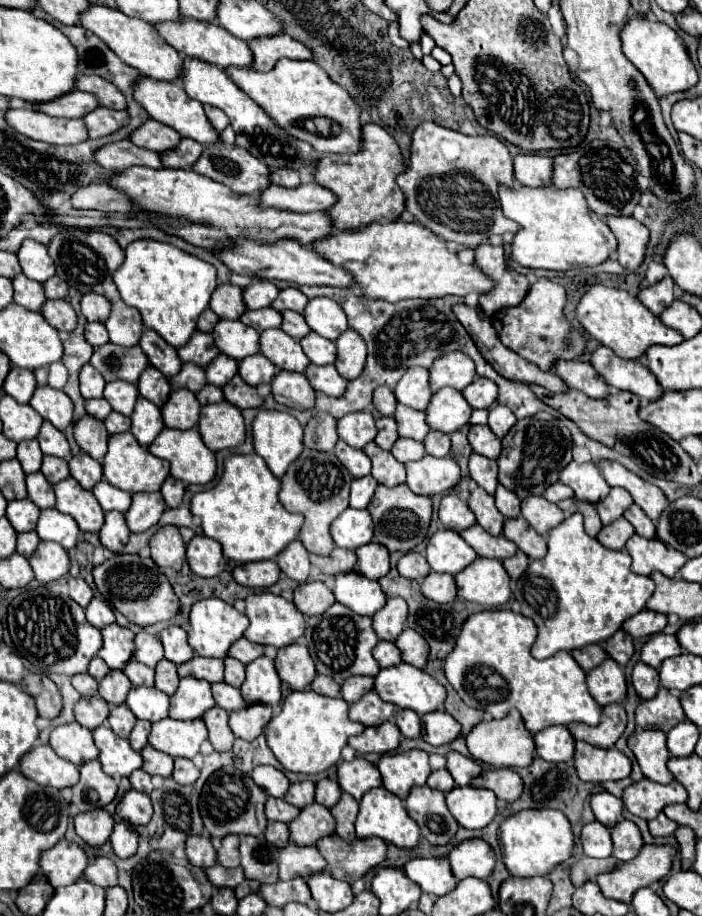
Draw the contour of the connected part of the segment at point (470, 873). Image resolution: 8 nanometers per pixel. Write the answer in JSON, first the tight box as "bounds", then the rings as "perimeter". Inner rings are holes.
{"bounds":[449,839,495,879],"perimeter":[[[465,839],[449,853],[449,863],[455,879],[477,877],[487,879],[495,867],[495,853],[483,839]]]}

